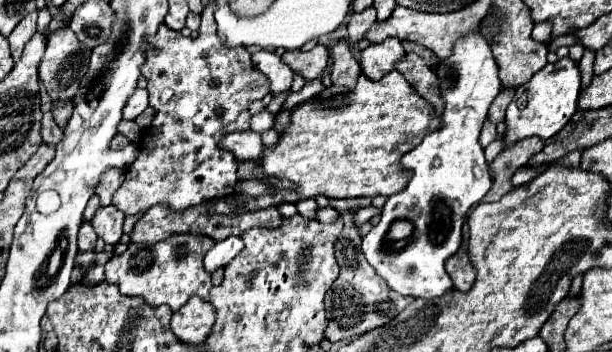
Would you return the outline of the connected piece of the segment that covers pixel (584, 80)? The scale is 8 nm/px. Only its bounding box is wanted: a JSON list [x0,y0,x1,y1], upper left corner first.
[579,49,595,90]

